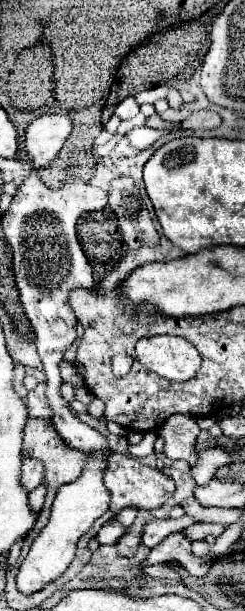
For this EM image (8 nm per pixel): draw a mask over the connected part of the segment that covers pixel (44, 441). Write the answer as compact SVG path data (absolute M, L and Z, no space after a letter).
M28 418L26 422L26 428L24 428L24 444L22 444L22 458L36 458L44 464L46 468L46 474L44 474L44 484L46 484L46 502L44 502L44 508L40 512L40 516L36 518L36 524L34 528L30 530L30 534L26 536L26 542L24 544L32 544L32 538L38 536L38 532L46 526L46 520L50 516L50 506L52 506L52 500L54 500L54 494L58 490L58 486L66 484L66 482L72 482L76 480L80 474L82 474L82 468L84 468L84 462L86 458L82 458L82 454L78 450L72 450L68 448L56 434L56 430L52 428L52 424L44 418Z

